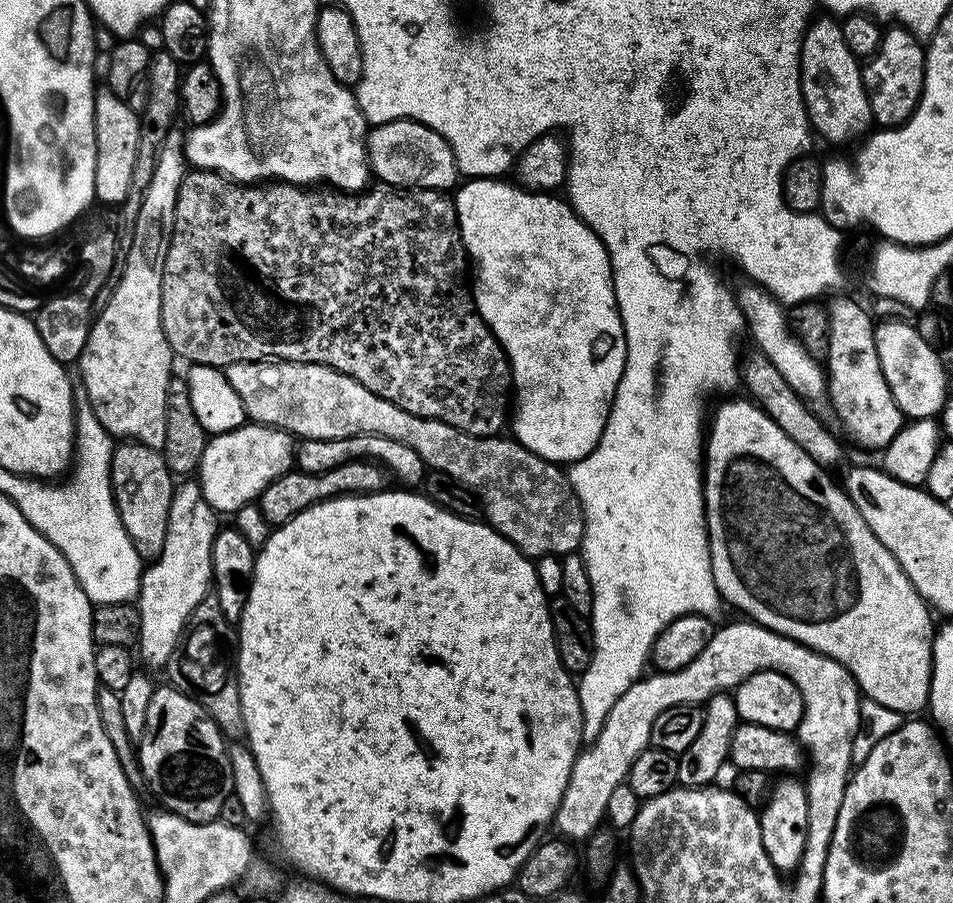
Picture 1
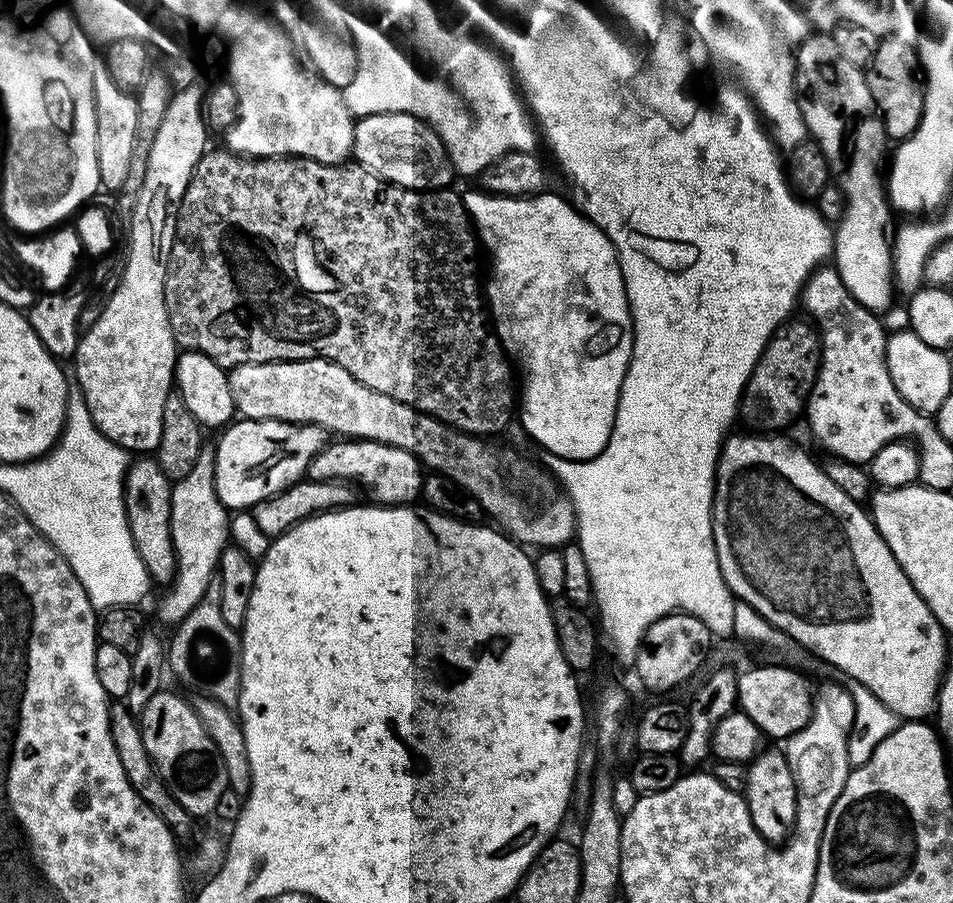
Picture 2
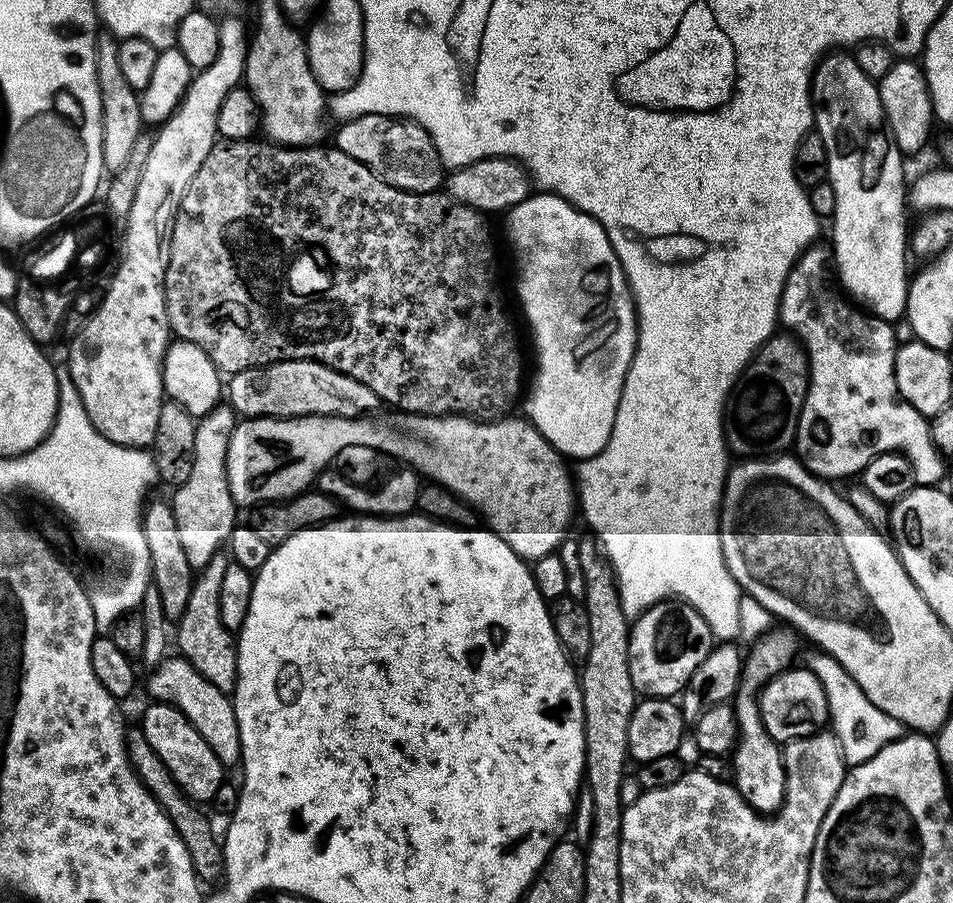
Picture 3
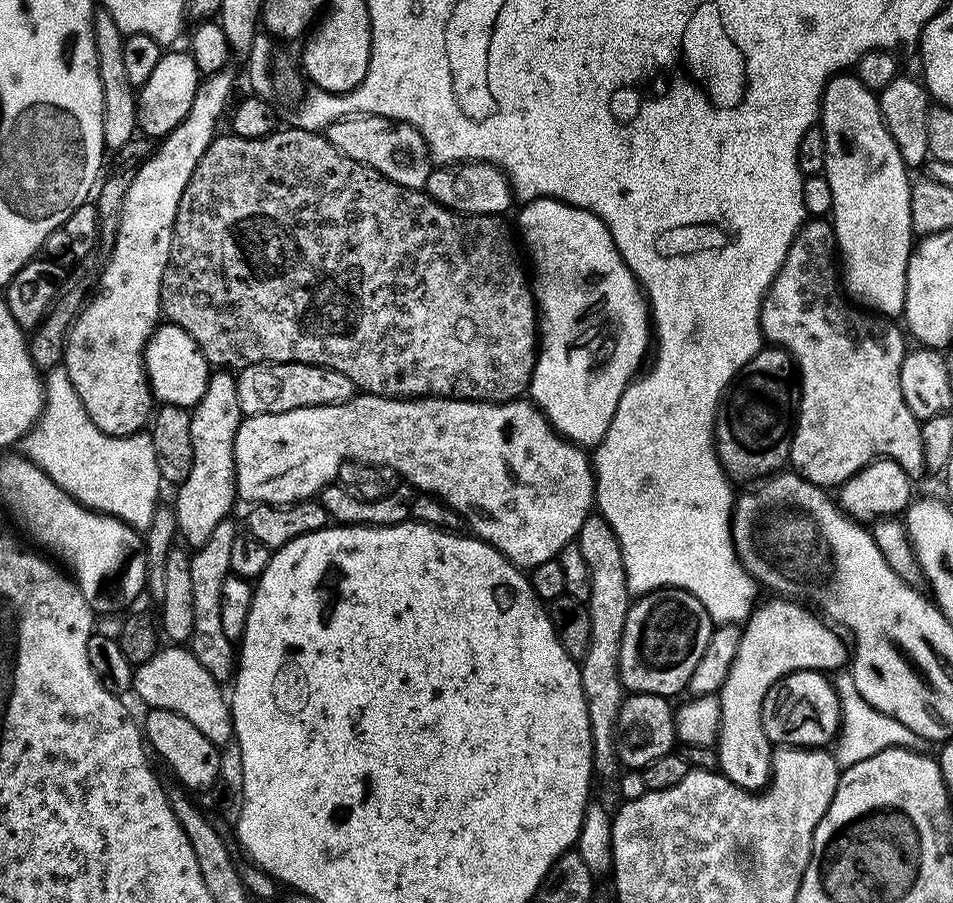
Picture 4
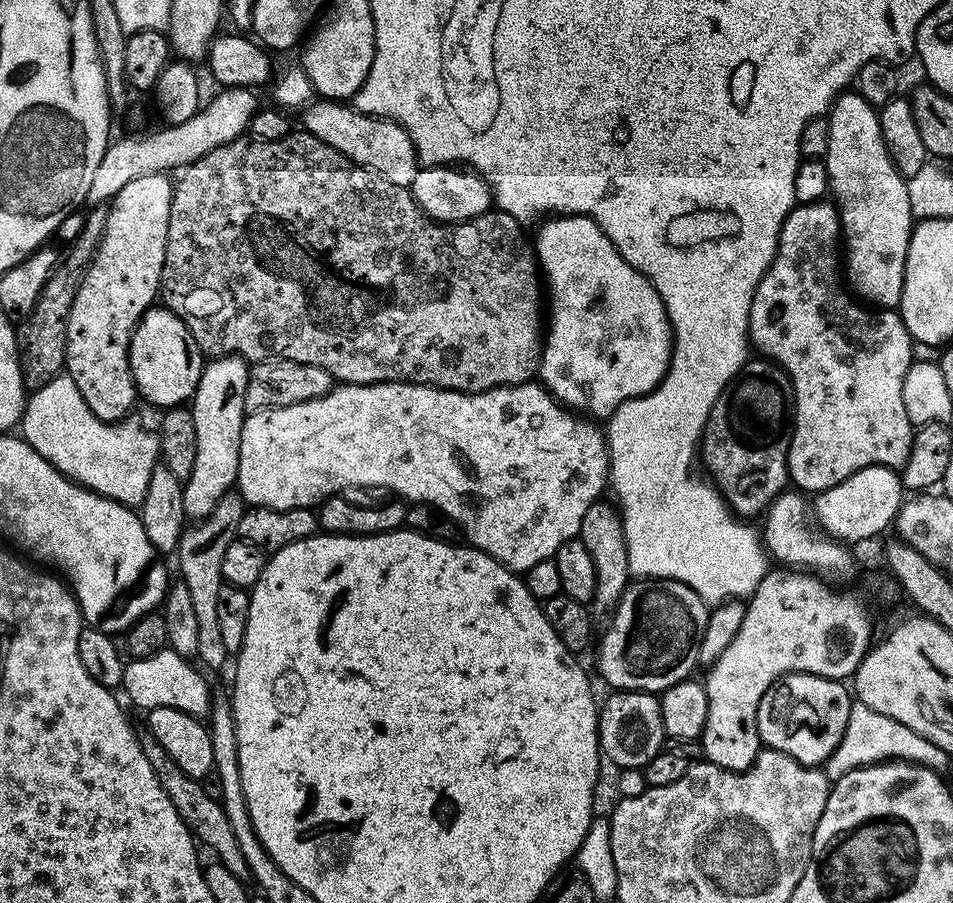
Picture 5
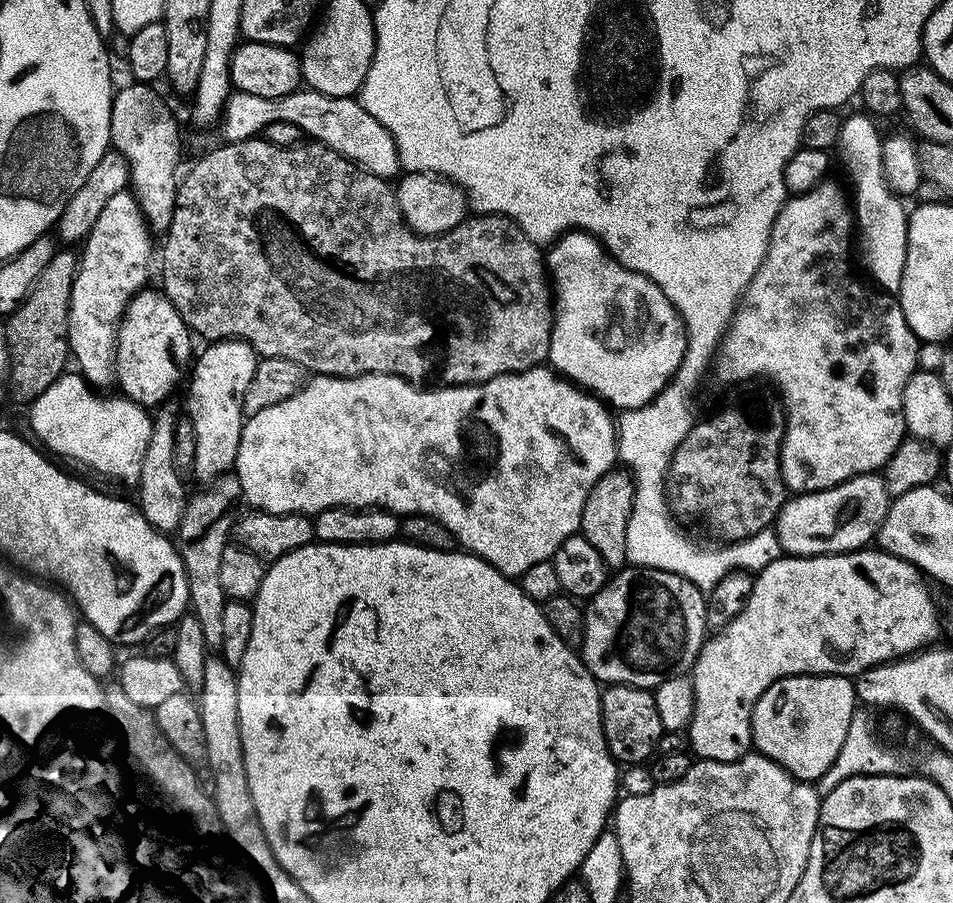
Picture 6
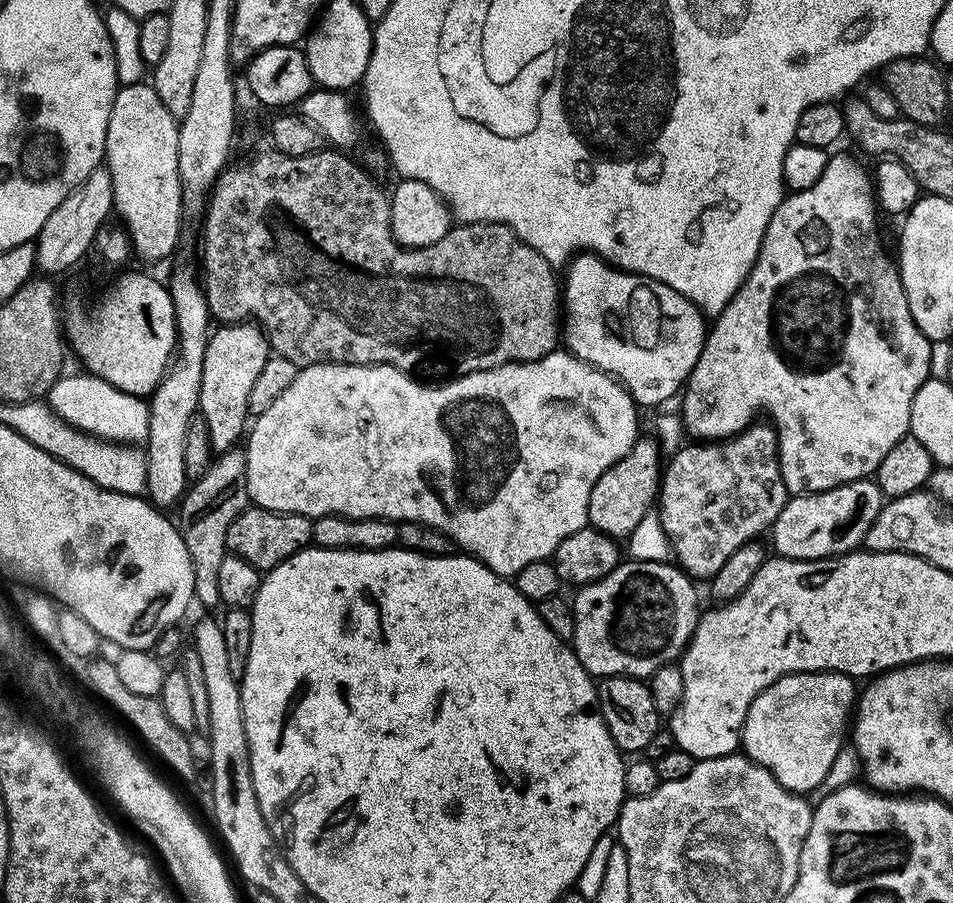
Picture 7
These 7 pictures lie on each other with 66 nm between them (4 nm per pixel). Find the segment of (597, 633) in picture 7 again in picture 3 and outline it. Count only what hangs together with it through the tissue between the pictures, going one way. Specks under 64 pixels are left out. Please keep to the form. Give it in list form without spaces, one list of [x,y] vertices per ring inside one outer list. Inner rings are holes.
[[[659,600],[631,621],[628,633],[630,682],[644,698],[672,698],[684,691],[698,666],[713,650],[714,637],[706,618],[685,600]]]

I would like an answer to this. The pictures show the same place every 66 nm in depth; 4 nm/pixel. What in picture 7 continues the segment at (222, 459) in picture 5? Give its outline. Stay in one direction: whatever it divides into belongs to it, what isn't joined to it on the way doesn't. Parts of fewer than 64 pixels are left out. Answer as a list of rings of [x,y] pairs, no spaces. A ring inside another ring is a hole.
[[[255,323],[224,324],[211,333],[202,367],[198,412],[208,426],[210,442],[217,453],[225,452],[241,443],[250,420],[250,390],[258,373],[262,371],[262,366],[266,366],[269,355],[268,337]]]

